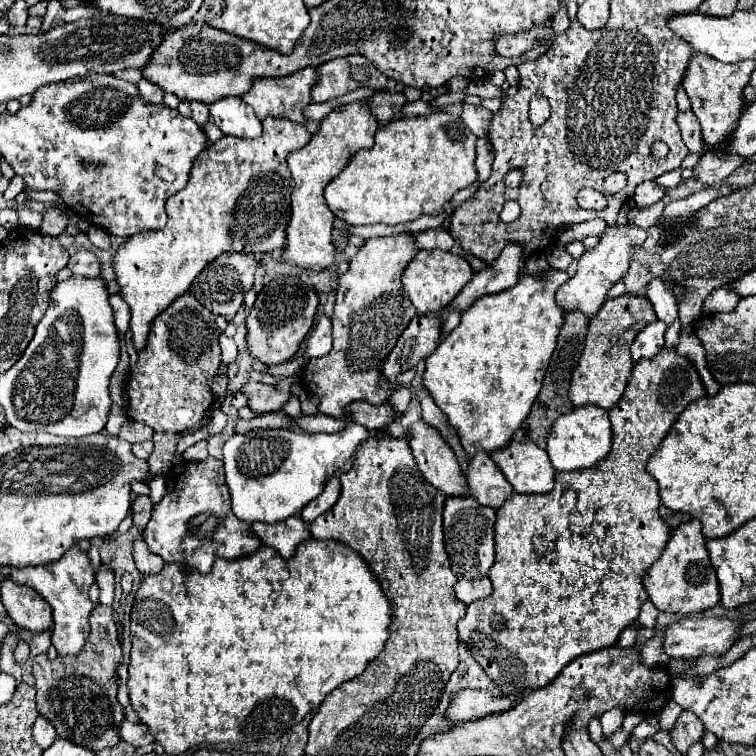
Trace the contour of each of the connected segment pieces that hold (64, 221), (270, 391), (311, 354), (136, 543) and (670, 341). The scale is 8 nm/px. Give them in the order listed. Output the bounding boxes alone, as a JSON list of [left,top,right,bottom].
[[41,206,69,236],[241,378,293,414],[305,316,331,358],[133,536,165,576],[665,320,681,348]]

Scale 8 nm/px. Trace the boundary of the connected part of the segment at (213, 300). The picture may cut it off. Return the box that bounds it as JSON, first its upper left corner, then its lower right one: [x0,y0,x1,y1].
[189,254,257,322]

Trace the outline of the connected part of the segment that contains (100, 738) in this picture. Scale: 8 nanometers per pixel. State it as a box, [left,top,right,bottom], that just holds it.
[33,604,125,752]

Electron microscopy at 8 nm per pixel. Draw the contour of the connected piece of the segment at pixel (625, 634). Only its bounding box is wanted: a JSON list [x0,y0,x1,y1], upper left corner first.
[615,626,639,648]

